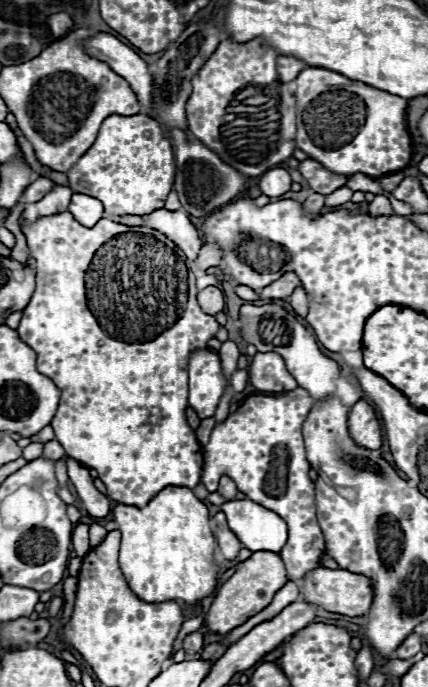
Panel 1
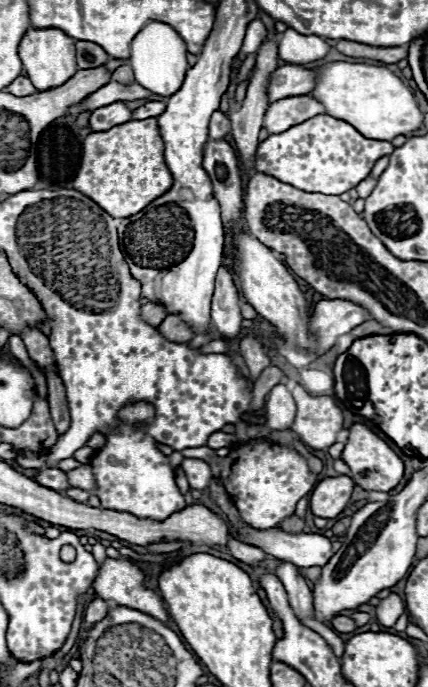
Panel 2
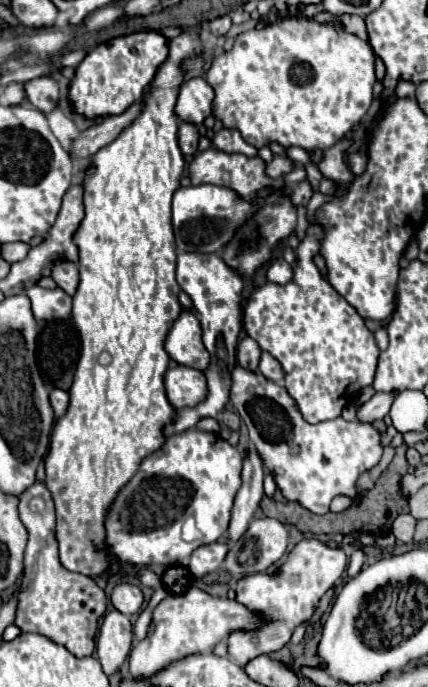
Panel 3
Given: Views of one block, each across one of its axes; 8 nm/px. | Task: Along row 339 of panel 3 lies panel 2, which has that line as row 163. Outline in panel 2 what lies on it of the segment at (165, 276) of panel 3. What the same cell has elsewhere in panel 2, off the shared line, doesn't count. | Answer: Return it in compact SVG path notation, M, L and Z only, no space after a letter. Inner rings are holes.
M130 120L106 132L88 134L72 186L92 198L112 218L128 218L162 196L172 186L172 174L164 164L164 142L158 132L158 120Z

